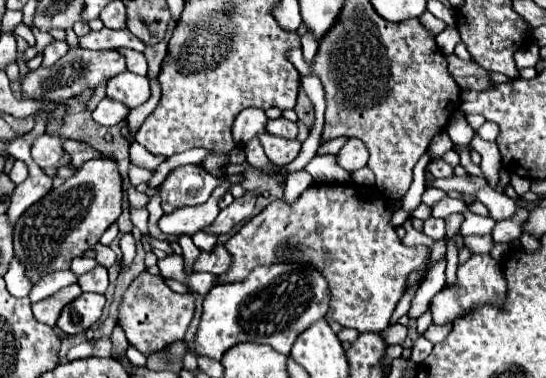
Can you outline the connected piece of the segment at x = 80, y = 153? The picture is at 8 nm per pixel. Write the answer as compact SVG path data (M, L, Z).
M69 140L69 142L65 142L65 144L67 144L65 150L73 150L73 162L77 164L77 168L79 168L83 162L87 162L89 158L99 156L99 152L97 152L95 148L83 148L83 146L79 146L79 142Z

